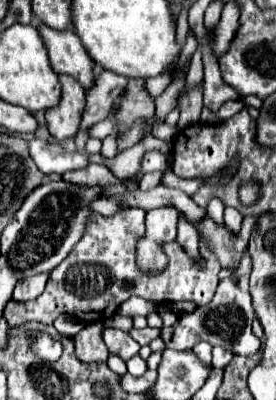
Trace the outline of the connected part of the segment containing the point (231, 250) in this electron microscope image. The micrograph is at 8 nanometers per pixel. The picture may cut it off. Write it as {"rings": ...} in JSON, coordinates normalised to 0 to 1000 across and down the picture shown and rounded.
{"rings":[[[888,540],[866,590],[830,590],[830,575],[815,565],[786,565],[764,545],[743,545],[728,560],[714,560],[714,575],[721,585],[743,585],[757,595],[757,615],[772,620],[779,645],[801,660],[859,675],[880,625],[895,620],[895,600],[924,570],[924,555],[931,555],[924,540]]]}

